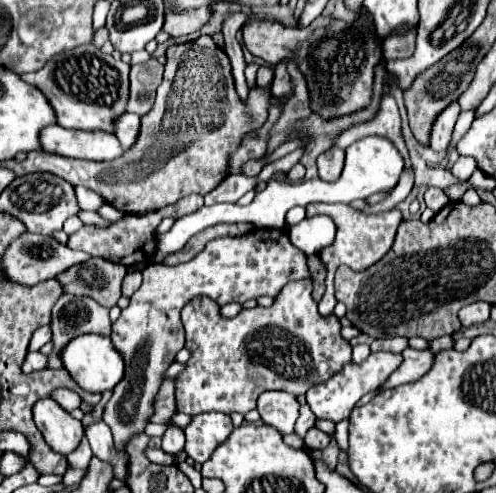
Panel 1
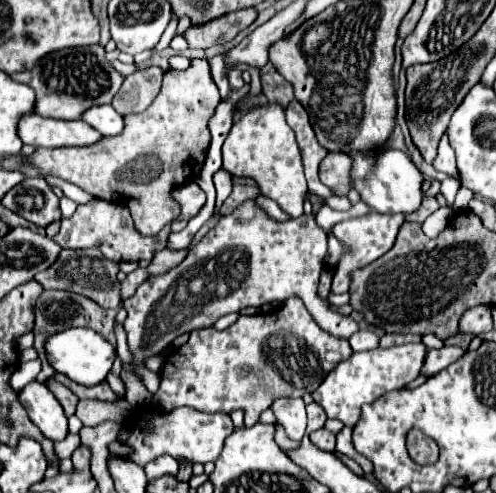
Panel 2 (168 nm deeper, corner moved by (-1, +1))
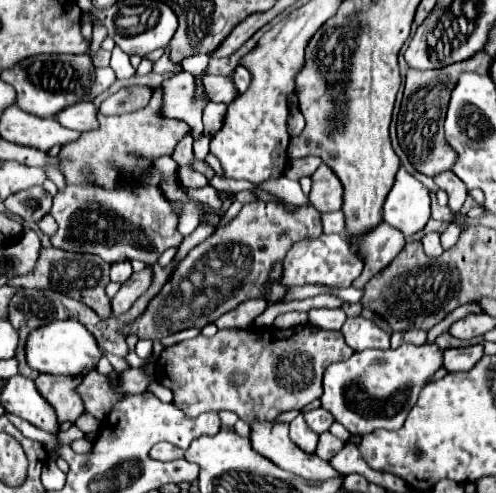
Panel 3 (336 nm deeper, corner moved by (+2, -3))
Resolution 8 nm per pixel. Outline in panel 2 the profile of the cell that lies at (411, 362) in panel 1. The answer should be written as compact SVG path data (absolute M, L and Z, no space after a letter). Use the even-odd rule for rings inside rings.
M444 346L440 350L428 350L422 374L424 376L434 376L436 372L444 370L446 366L450 366L452 362L456 362L464 354L466 354L466 350L458 348L458 346Z

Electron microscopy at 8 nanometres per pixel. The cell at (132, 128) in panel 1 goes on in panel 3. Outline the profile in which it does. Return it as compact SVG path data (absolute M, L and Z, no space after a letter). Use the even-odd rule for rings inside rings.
M83 102L83 104L75 104L75 108L65 108L57 120L71 130L91 132L91 130L99 128L97 114L99 114L99 110L95 108L93 102L89 102L89 104Z

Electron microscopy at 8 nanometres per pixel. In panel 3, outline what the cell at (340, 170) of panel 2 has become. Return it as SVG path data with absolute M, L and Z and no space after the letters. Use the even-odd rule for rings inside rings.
M321 164L311 180L313 188L309 200L319 212L333 212L343 206L343 184L327 164Z

